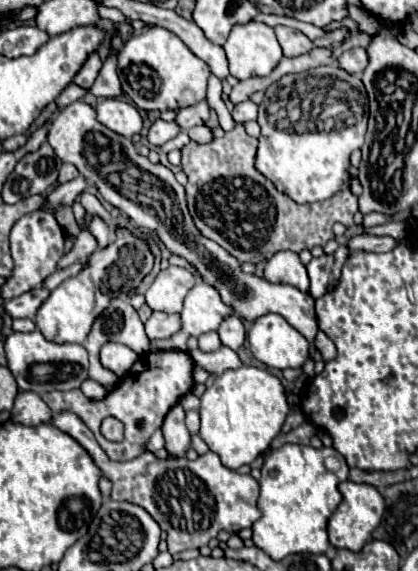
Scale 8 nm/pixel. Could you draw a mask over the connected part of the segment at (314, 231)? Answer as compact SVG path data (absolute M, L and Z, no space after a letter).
M236 124L232 132L226 132L224 138L214 138L210 144L196 144L188 142L182 148L182 170L188 176L186 184L186 200L188 210L194 220L194 226L200 230L202 236L220 244L226 252L230 252L238 262L252 262L262 264L270 260L280 250L300 252L304 248L312 250L314 246L324 246L328 240L334 238L332 224L342 222L344 226L354 224L354 214L358 210L358 196L352 194L350 186L336 192L332 198L312 204L298 204L290 200L284 192L278 192L276 186L256 170L256 152L258 140L244 132L244 126Z

